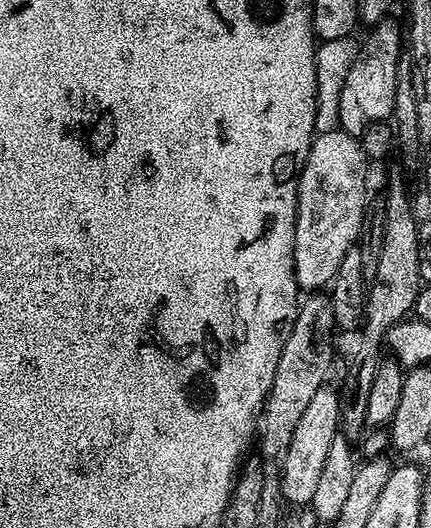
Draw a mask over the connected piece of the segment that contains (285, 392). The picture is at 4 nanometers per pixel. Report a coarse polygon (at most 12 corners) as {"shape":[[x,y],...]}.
{"shape":[[300,306],[263,408],[263,451],[284,460],[333,361],[333,311]]}

